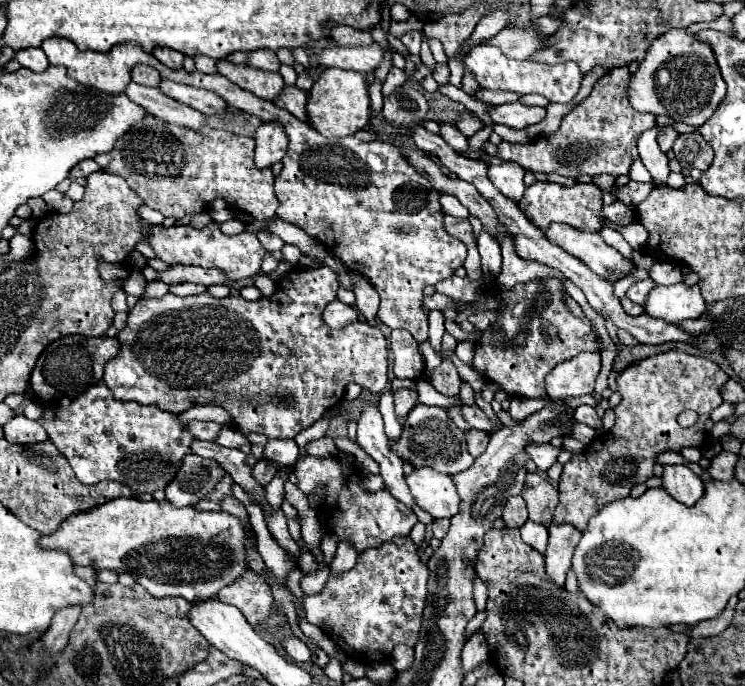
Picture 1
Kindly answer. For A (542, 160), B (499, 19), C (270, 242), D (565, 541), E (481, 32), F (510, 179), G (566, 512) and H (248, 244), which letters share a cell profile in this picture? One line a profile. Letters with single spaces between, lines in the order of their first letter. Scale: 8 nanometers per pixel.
A
B E
C
D
F
G
H

